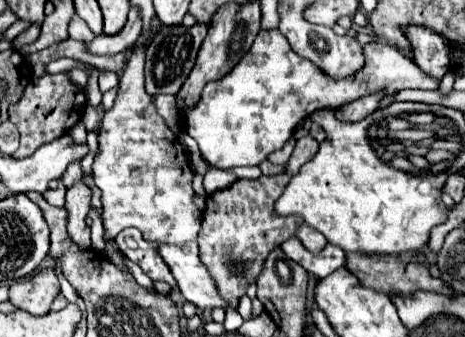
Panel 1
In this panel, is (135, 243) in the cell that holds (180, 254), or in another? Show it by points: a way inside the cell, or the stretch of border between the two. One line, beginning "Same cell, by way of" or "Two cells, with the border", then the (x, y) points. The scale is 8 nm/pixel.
Two cells, with the border (159, 244), (159, 254), (170, 268), (174, 279), (177, 281), (177, 286)

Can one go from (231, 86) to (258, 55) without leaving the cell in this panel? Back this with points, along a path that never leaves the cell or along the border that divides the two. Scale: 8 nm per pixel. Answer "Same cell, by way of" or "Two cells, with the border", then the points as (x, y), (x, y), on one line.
Same cell, by way of (243, 68)

